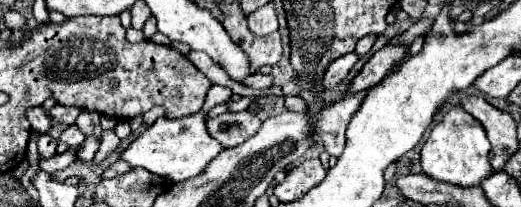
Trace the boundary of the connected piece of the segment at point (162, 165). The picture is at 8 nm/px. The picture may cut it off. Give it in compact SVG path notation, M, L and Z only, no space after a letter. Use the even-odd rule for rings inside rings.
M213 85L206 96L205 103L196 114L184 116L180 120L168 120L168 118L158 118L154 126L150 126L146 132L140 134L122 154L122 160L126 160L132 168L140 166L146 168L148 172L168 180L168 182L184 182L188 178L194 178L204 172L204 168L214 160L224 146L216 142L208 130L206 130L206 115L218 104L227 102L233 93L230 88L220 85Z

